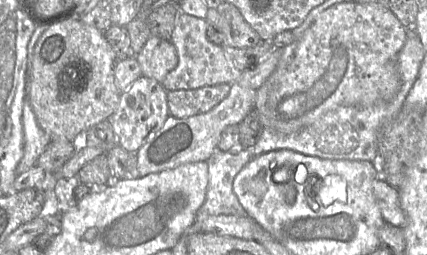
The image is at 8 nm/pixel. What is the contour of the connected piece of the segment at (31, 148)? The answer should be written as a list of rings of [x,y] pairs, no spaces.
[[[26,86],[22,113],[22,125],[24,149],[23,157],[16,168],[16,176],[35,166],[39,156],[52,140],[51,136],[43,131],[37,123],[36,117],[27,98]]]

